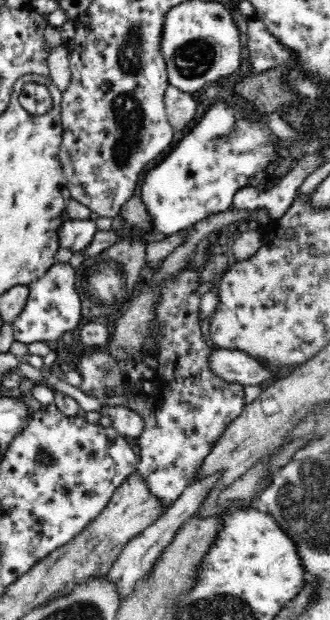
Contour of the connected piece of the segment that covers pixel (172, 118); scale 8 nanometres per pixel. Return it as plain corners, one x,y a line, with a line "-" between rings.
174,86
167,87
164,104
168,121
175,132
186,128
197,114
197,101

